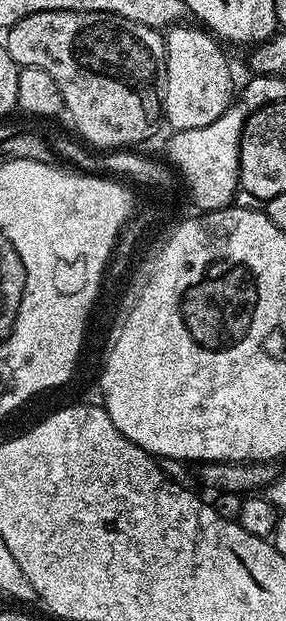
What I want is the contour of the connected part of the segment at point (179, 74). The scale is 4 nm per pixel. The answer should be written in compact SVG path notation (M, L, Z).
M175 25L164 35L166 66L162 105L165 122L170 122L174 131L212 125L212 121L216 121L216 117L220 117L220 113L224 113L230 106L232 92L235 90L234 83L230 80L226 55L222 52L223 44L201 26L186 26Z

